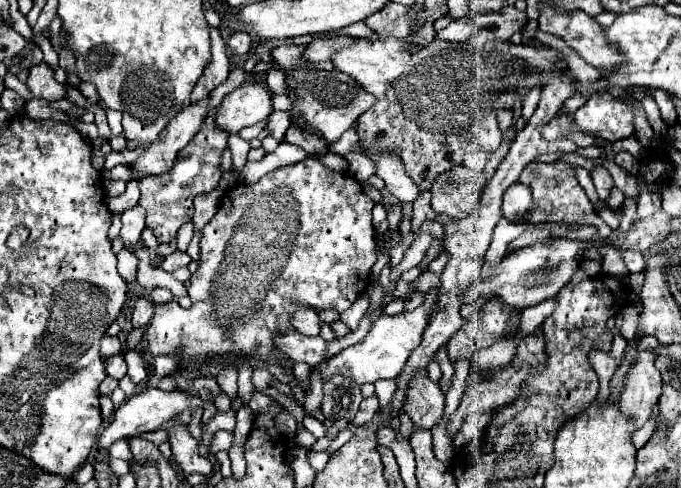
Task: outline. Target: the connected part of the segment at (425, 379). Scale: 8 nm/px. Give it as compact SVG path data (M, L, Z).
M419 374L407 390L405 412L417 428L433 430L445 412L445 394L441 386L431 382L427 374Z

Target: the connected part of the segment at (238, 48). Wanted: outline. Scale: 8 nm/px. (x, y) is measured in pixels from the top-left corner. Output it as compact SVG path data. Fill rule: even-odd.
M233 30L231 36L229 36L229 54L235 56L235 58L241 58L241 56L247 56L249 48L251 48L251 38L245 30Z

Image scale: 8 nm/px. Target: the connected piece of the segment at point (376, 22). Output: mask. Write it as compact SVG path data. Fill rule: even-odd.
M389 2L383 10L367 16L363 20L371 30L383 34L383 36L393 36L393 38L409 38L413 34L413 24L415 24L415 14L409 14L405 6Z

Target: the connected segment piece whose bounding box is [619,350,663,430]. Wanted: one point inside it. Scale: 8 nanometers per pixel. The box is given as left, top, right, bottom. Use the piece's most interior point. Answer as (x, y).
(644, 384)

